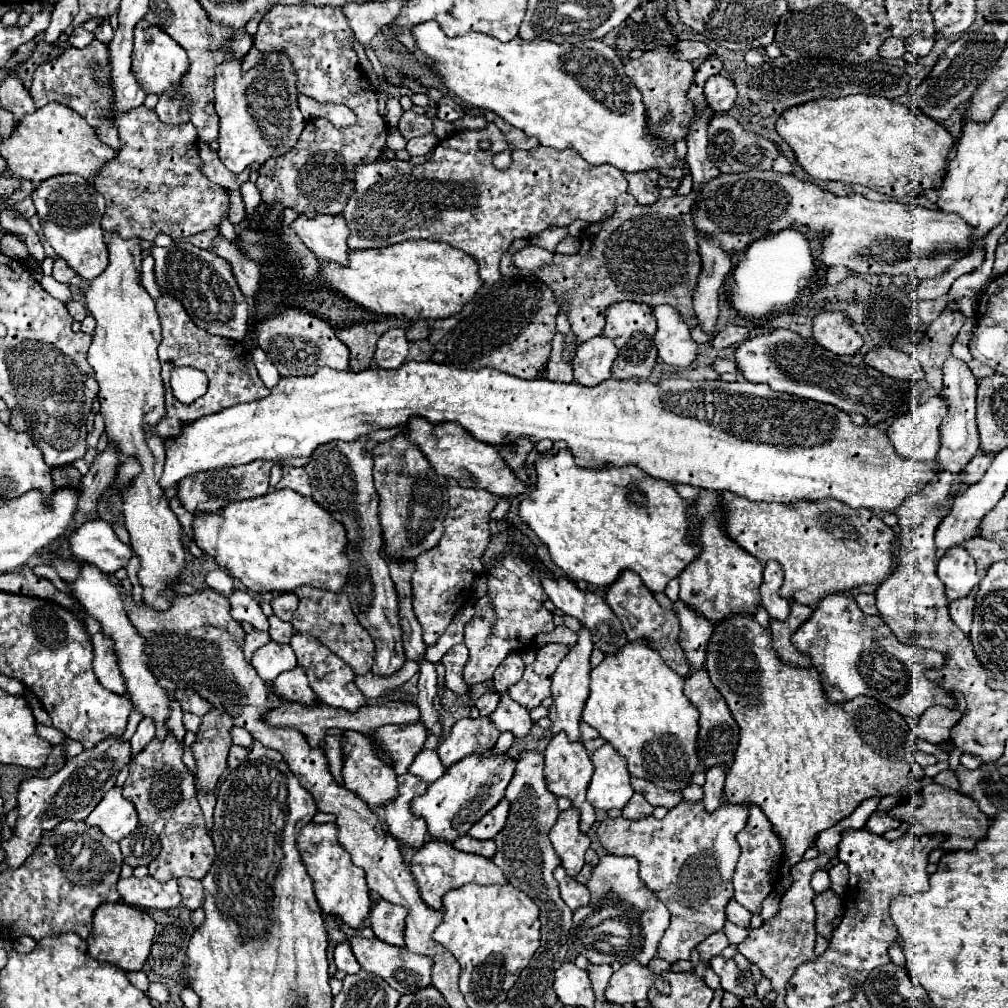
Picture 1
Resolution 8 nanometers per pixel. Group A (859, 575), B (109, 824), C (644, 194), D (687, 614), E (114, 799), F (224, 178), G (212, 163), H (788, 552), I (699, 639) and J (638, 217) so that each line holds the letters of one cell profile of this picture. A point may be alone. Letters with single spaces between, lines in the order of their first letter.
A H
B E
C
D I
F G
J

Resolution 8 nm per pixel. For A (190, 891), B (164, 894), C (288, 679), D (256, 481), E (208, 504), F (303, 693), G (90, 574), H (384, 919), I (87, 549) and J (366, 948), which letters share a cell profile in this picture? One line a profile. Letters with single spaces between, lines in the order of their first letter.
A
B
C F
D E
G
H
I
J

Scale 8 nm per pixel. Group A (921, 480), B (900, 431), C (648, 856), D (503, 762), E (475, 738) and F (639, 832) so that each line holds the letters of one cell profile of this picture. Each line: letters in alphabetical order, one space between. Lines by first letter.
A
B
C F
D
E

